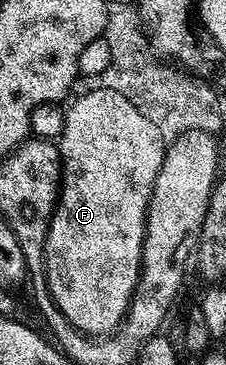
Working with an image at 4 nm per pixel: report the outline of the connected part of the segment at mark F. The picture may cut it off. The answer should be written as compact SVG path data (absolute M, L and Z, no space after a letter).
M95 88L87 94L82 94L71 106L65 107L66 119L64 120L64 132L61 138L57 139L56 145L62 157L62 180L58 191L58 204L54 207L54 214L50 218L50 227L46 233L44 243L44 265L46 268L46 286L50 290L50 299L60 308L65 316L83 336L109 336L122 325L122 319L130 310L130 301L134 295L134 289L138 278L142 274L142 249L144 248L144 236L146 235L146 213L150 207L150 197L154 194L156 176L164 164L166 155L167 139L161 132L156 131L152 120L136 108L128 96L124 96L115 90L104 90Z

